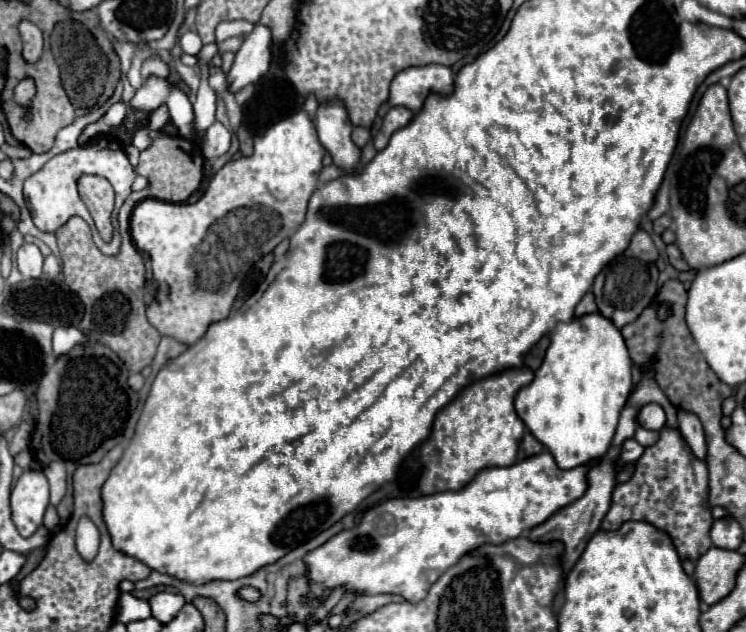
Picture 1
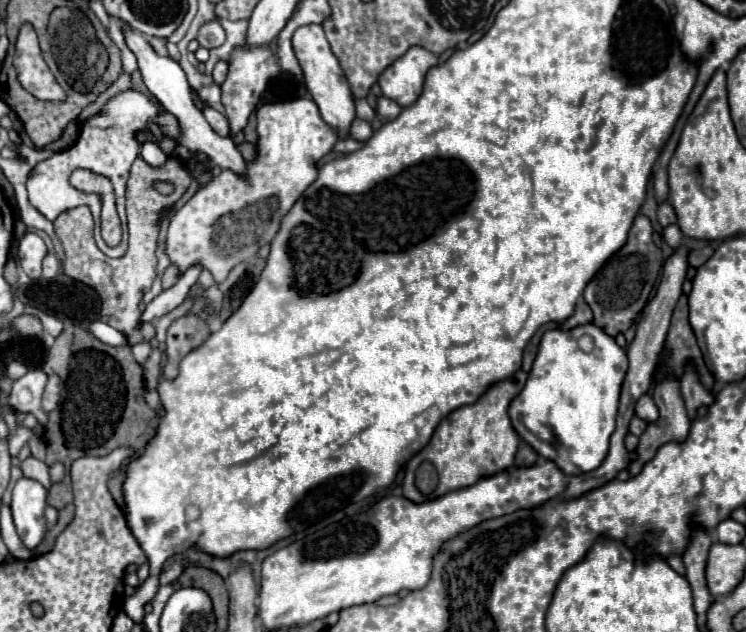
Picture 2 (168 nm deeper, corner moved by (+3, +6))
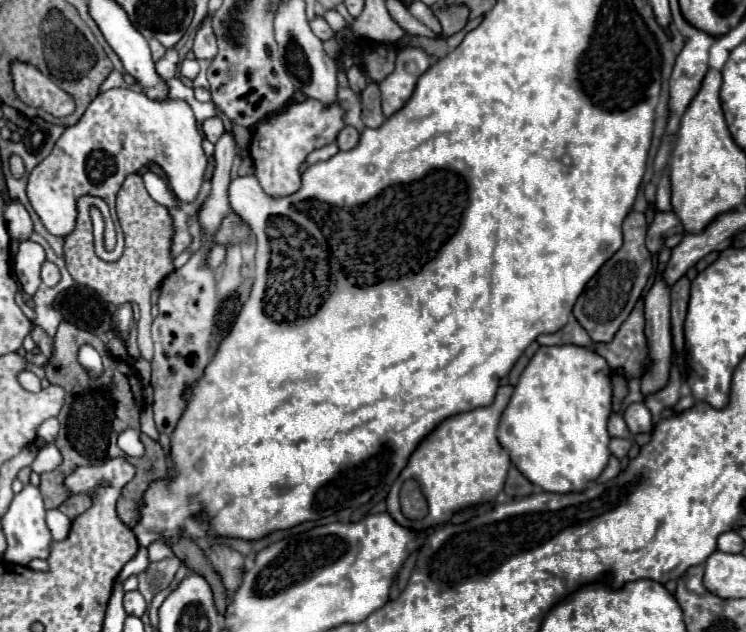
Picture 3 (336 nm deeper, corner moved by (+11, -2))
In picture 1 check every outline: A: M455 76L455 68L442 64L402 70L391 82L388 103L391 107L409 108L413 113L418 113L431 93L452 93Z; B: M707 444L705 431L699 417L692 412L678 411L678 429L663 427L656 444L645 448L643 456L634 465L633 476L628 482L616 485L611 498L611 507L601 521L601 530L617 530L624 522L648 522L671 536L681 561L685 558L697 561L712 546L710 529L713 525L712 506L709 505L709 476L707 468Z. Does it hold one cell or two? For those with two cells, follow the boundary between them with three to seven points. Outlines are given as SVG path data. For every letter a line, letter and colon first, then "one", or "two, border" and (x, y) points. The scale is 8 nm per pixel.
A: one
B: two, border (678, 429), (690, 451), (698, 459), (705, 462)

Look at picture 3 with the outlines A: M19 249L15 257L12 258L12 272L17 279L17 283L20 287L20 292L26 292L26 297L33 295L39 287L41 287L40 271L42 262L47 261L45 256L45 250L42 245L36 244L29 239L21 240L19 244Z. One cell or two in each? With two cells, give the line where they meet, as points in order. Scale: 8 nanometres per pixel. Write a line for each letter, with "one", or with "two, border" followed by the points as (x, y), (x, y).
A: one

